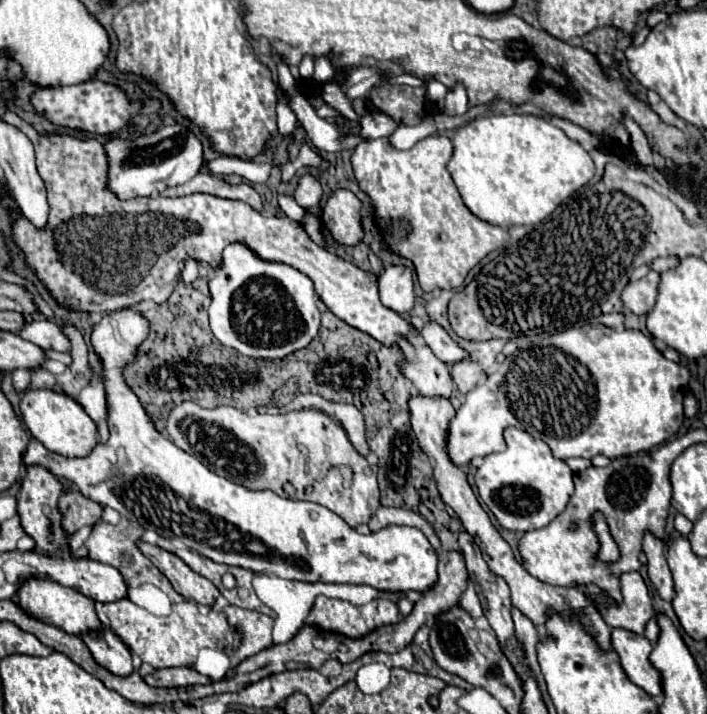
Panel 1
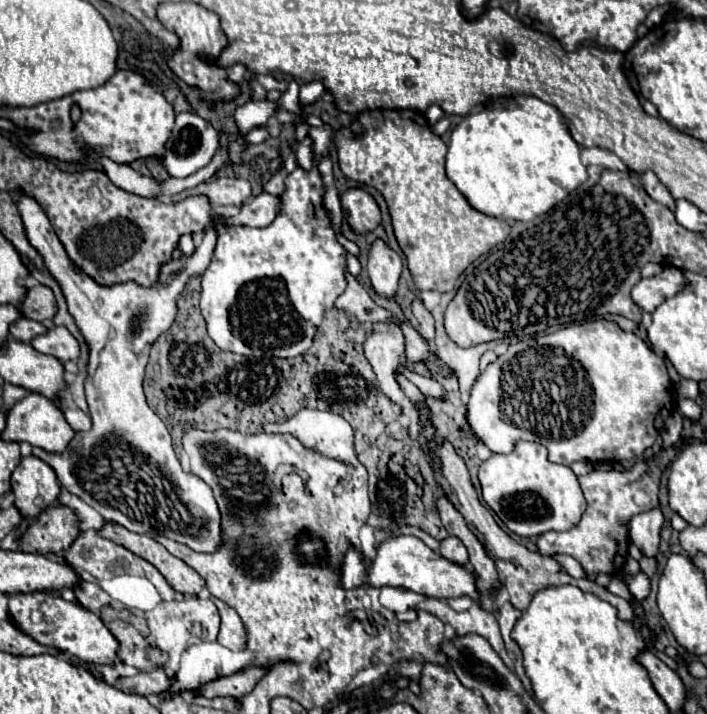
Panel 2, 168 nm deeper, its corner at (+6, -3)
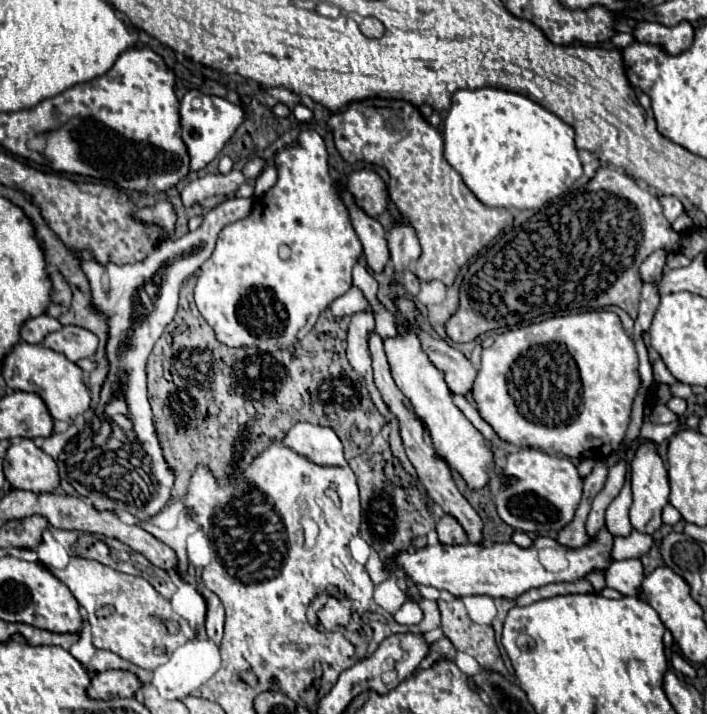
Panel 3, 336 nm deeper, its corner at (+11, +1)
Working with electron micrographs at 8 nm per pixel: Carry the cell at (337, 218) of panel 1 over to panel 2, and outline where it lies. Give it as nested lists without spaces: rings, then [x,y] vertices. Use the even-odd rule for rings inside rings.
[[[349,189],[341,195],[341,207],[353,231],[367,235],[381,223],[381,211],[373,195],[363,189]]]

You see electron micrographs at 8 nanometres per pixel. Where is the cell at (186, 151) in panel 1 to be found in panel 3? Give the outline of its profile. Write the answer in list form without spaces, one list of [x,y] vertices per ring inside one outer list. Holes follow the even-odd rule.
[[[188,91],[180,103],[180,125],[182,125],[182,141],[190,157],[190,171],[204,169],[220,153],[226,141],[234,135],[244,117],[246,111],[240,105],[232,105],[220,97],[202,95],[198,91]]]

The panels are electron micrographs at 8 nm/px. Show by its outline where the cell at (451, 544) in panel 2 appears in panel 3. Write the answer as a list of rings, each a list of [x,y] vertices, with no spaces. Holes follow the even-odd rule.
[[[444,515],[444,517],[438,521],[436,533],[438,533],[440,543],[444,543],[444,545],[464,545],[464,543],[468,543],[464,529],[462,529],[460,523],[458,523],[454,517],[450,517],[450,515]]]

